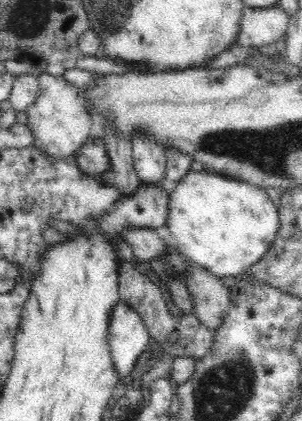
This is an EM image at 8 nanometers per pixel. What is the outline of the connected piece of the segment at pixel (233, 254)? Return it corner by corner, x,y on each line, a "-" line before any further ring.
209,169
198,172
189,170
169,196
170,210
166,225
172,233
173,244
182,251
186,261
196,262
220,279
246,276
247,271
268,253
280,229
277,206
269,198
266,189
240,179
215,174

